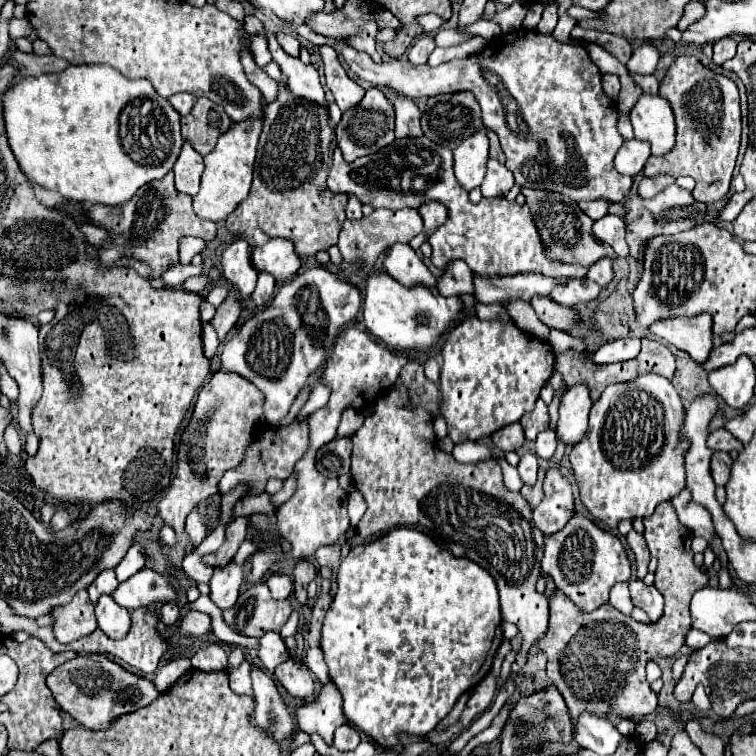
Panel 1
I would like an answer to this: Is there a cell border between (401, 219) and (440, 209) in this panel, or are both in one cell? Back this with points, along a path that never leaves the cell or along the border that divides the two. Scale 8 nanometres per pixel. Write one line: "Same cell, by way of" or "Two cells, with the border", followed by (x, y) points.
Two cells, with the border (409, 244), (409, 242), (415, 236), (417, 236), (418, 233), (421, 233), (424, 228), (423, 217), (421, 216), (419, 209)

